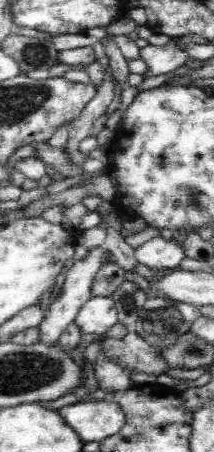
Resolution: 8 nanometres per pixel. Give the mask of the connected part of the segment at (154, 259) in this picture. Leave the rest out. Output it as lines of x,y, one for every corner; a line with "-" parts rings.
161,234
134,249
134,252
137,263
149,269
176,268
185,256
184,246
177,244
175,240
163,240

